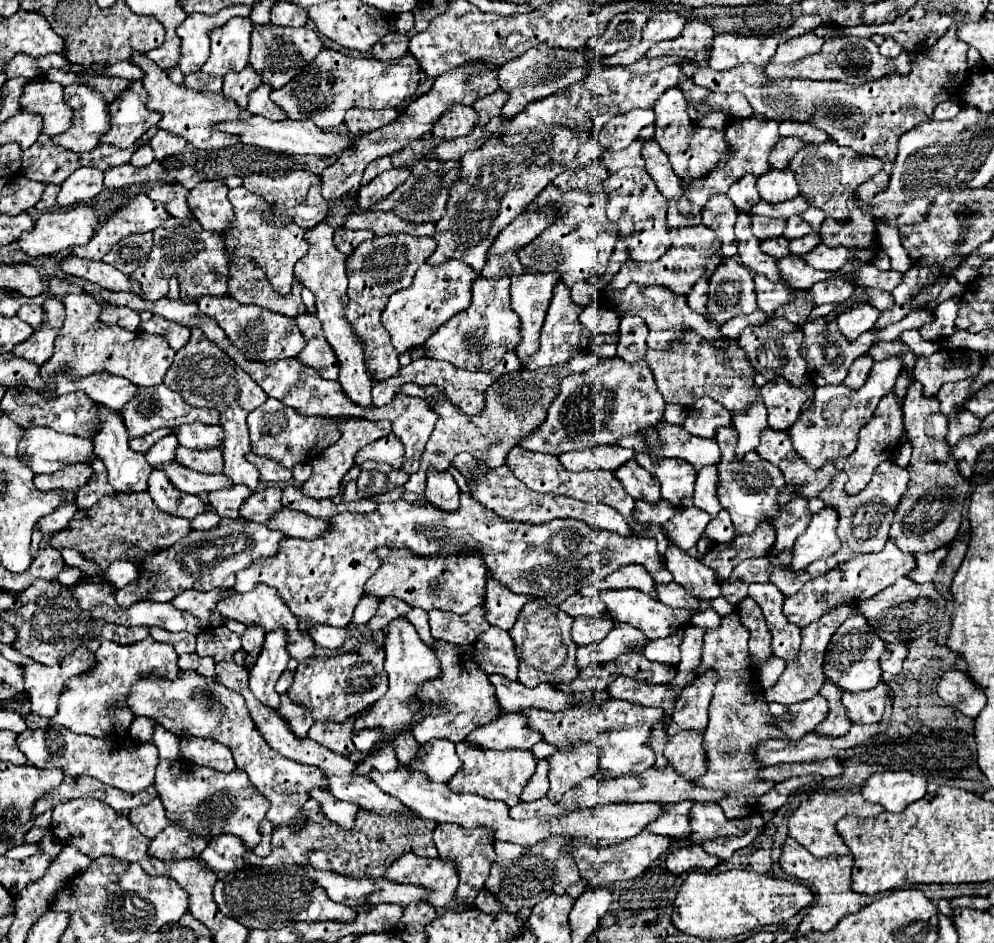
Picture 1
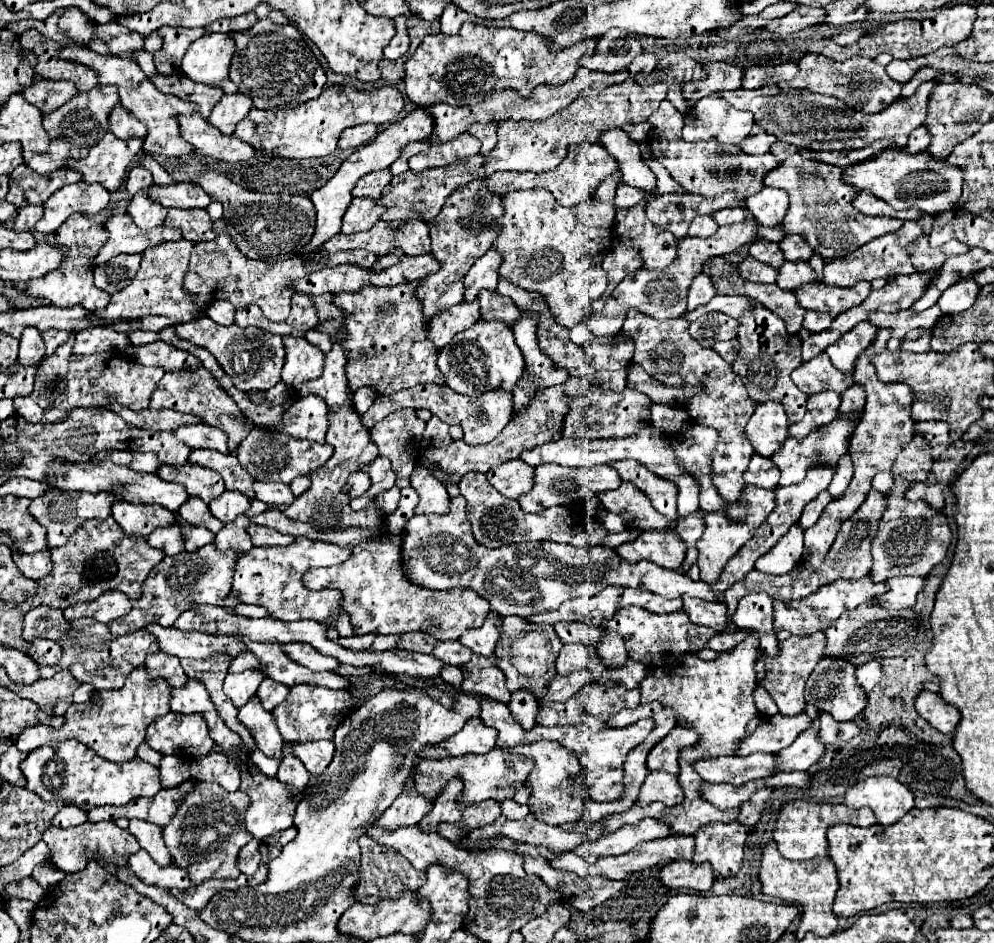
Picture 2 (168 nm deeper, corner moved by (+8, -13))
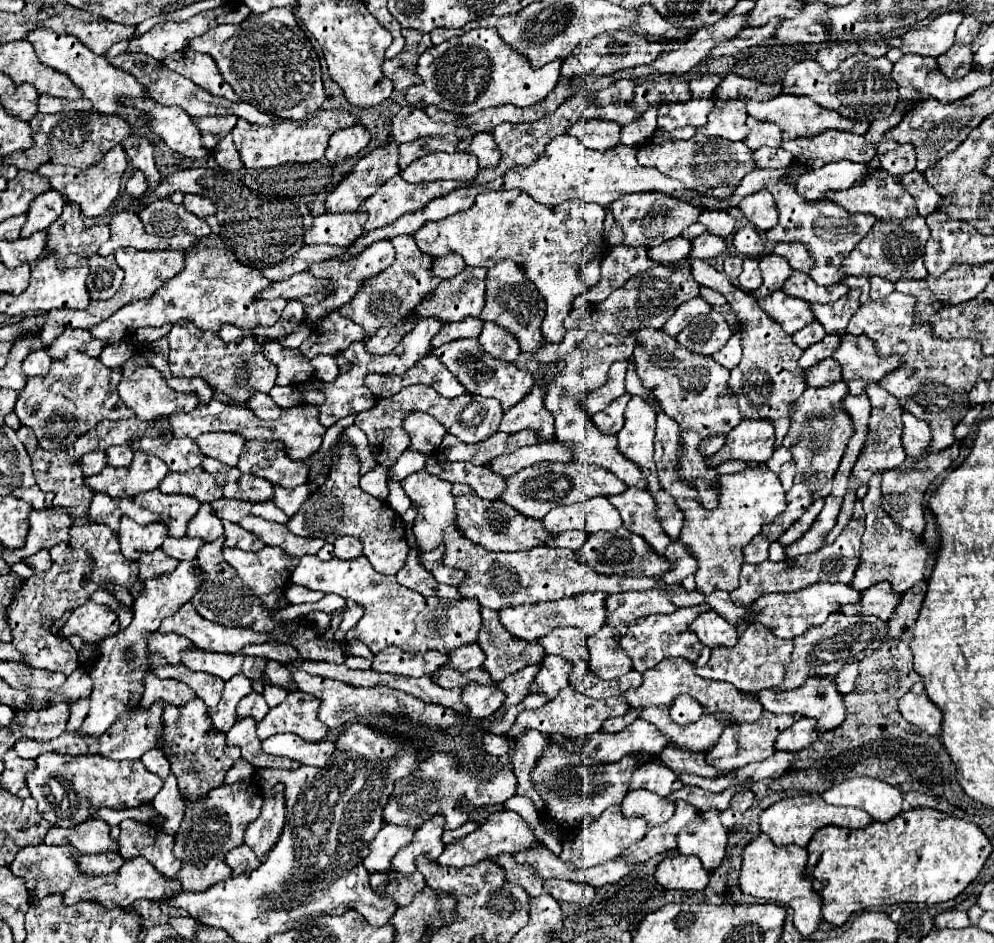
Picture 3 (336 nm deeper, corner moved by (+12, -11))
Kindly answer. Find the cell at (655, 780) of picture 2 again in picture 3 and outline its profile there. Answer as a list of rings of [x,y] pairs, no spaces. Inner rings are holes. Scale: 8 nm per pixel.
[[[637,789],[629,791],[621,803],[621,811],[625,817],[645,817],[649,821],[649,827],[665,823],[675,813],[675,803],[671,803],[667,797],[659,797],[653,791]]]

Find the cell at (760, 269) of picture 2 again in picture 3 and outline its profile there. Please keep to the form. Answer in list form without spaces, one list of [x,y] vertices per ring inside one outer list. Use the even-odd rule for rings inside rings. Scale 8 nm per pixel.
[[[747,257],[743,261],[743,271],[739,275],[739,285],[745,291],[755,291],[755,289],[761,287],[761,271],[759,271],[759,265],[757,265],[755,257]]]

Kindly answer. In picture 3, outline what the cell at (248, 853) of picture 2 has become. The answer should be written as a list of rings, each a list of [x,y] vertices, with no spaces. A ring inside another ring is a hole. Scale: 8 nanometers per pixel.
[[[241,845],[227,853],[227,865],[233,869],[233,875],[239,875],[243,871],[255,869],[257,865],[261,865],[261,861],[257,861],[257,855],[253,853],[253,849],[249,849],[247,845]]]

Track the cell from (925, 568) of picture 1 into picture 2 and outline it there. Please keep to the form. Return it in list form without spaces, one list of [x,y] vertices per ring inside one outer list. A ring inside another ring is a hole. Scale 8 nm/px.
[[[895,577],[889,581],[889,591],[873,599],[875,603],[881,603],[885,609],[901,609],[901,607],[913,607],[915,597],[919,589],[923,587],[921,577]]]

